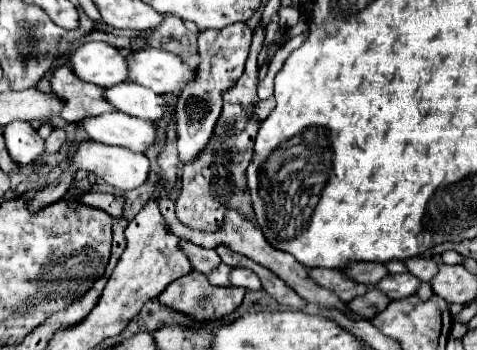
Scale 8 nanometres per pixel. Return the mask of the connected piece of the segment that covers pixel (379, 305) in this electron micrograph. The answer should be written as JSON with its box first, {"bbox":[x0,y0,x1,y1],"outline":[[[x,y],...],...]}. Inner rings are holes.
{"bbox":[349,287,391,319],"outline":[[[371,287],[365,297],[353,299],[349,303],[349,307],[351,307],[351,311],[355,311],[355,313],[363,315],[365,319],[369,319],[369,317],[375,317],[379,311],[383,311],[389,303],[391,303],[391,299],[383,291],[379,291],[377,287]],[[385,299],[387,299],[387,303],[385,303]]]}

